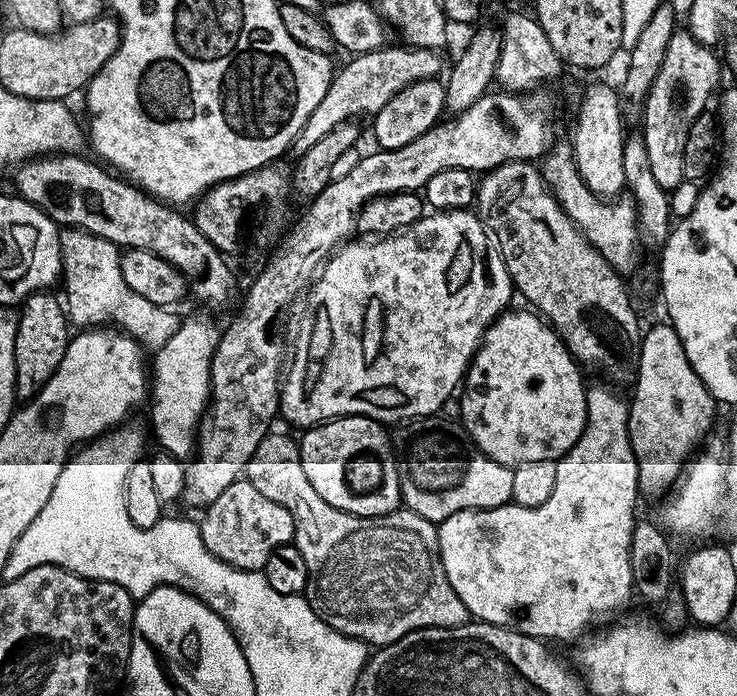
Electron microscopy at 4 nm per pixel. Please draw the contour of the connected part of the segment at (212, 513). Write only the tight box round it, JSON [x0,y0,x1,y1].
[199,478,296,572]

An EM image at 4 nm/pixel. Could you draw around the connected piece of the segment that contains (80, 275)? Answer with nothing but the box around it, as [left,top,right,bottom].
[60,228,181,353]

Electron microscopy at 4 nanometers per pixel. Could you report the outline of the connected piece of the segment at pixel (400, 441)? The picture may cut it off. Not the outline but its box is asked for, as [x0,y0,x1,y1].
[394,414,514,526]

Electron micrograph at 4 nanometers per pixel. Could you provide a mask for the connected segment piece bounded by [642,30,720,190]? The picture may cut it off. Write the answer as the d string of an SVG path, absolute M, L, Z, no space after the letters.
M678 30L670 38L670 46L666 46L666 58L662 58L662 70L658 70L658 78L654 78L654 86L648 91L648 99L642 105L644 111L644 145L646 155L650 158L650 170L658 181L658 186L666 190L677 188L684 178L684 147L688 131L699 116L705 115L708 99L717 91L716 83L720 80L720 60L707 44L700 44L686 30Z

